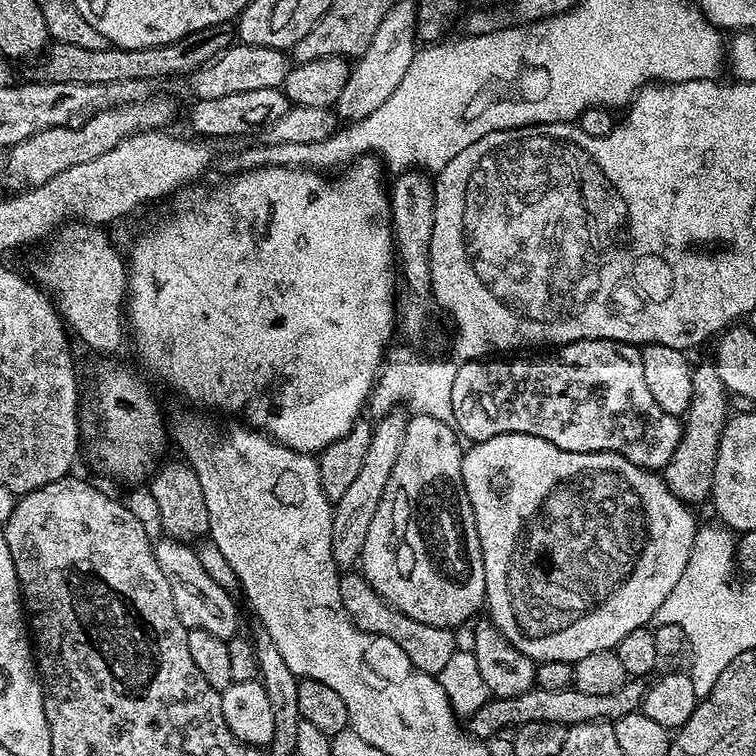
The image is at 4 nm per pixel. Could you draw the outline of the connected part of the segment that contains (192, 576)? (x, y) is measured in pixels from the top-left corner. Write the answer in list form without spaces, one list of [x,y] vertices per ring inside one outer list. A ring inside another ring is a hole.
[[[161,538],[155,541],[156,557],[166,582],[170,582],[170,594],[174,594],[174,610],[187,629],[206,630],[209,634],[218,634],[218,638],[231,640],[237,635],[236,604],[233,597],[202,568],[195,551],[187,543],[176,539]]]

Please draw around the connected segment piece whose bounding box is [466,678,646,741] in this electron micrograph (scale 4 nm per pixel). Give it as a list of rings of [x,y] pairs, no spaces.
[[[640,678],[625,680],[621,688],[614,690],[614,694],[582,694],[574,686],[566,690],[542,690],[535,687],[526,690],[526,694],[514,694],[514,698],[489,698],[482,707],[471,713],[473,716],[469,718],[468,724],[466,720],[466,728],[477,740],[487,741],[502,727],[530,722],[554,722],[565,726],[595,720],[614,722],[643,705],[645,687],[645,681]]]

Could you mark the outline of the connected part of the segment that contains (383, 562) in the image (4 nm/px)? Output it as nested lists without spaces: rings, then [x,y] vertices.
[[[413,415],[409,419],[406,426],[406,438],[402,438],[402,450],[398,450],[398,462],[394,462],[394,470],[390,470],[390,482],[386,482],[386,490],[382,494],[382,502],[378,502],[378,510],[374,513],[374,518],[370,521],[370,531],[366,533],[366,546],[362,546],[362,554],[360,555],[360,563],[358,565],[359,571],[370,582],[370,586],[379,594],[384,601],[392,608],[397,608],[402,614],[406,614],[406,618],[414,618],[414,622],[426,622],[426,626],[438,626],[439,628],[451,628],[453,630],[459,629],[459,624],[464,624],[476,611],[485,607],[486,601],[484,595],[486,594],[486,574],[484,573],[484,563],[482,562],[482,546],[478,538],[478,526],[474,518],[474,510],[470,506],[470,498],[464,489],[464,479],[462,478],[462,462],[464,461],[465,449],[462,445],[461,437],[458,435],[455,427],[451,423],[440,422],[437,418]]]

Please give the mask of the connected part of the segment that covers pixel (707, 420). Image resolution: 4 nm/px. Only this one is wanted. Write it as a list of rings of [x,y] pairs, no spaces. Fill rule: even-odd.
[[[713,363],[698,364],[692,371],[691,381],[694,394],[684,416],[679,444],[671,455],[670,462],[662,470],[665,484],[675,496],[687,504],[707,501],[711,497],[717,450],[730,414],[730,396]]]

